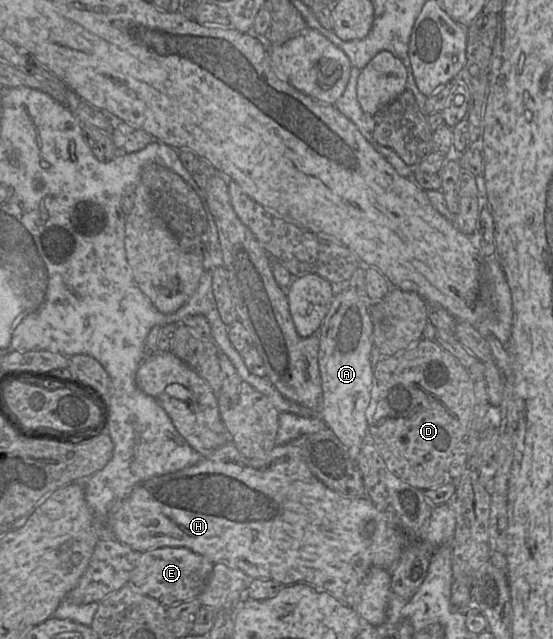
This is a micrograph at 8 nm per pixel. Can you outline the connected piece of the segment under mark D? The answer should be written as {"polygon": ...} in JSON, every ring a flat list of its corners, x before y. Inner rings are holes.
{"polygon":[[422,337,411,347,392,356,383,356,373,369,373,385,371,390,370,404,366,410,368,422,368,440,371,441,381,457,383,458,388,469,400,478,402,481,420,490,430,490,438,488,450,482,450,466,454,459,455,450,460,443,466,439,470,424,474,415,475,393,474,382,460,362,452,356,447,350,436,342]]}

